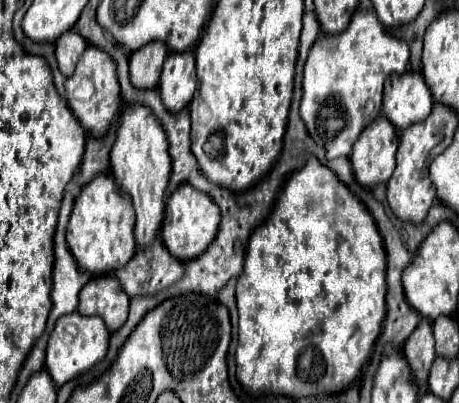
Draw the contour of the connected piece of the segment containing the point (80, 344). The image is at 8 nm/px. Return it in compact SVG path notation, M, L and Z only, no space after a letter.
M74 311L74 313L58 317L56 327L48 339L46 365L44 365L46 371L50 373L50 379L54 381L54 385L60 387L66 381L70 381L72 377L92 369L98 361L102 361L106 355L106 349L108 349L108 341L110 341L110 331L106 329L102 317L98 317L98 315L84 317L78 311Z

